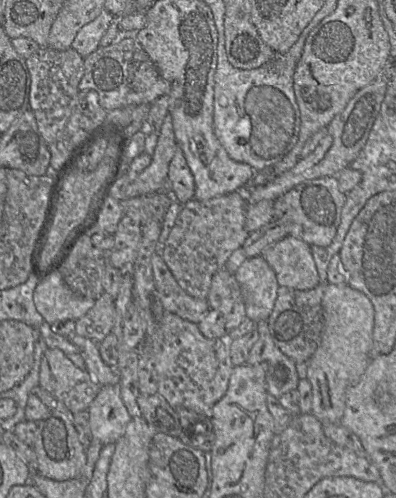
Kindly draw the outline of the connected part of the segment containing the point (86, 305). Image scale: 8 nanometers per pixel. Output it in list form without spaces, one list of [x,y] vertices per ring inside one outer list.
[[[56,271],[39,281],[33,293],[33,302],[44,321],[52,324],[76,321],[94,306],[95,299],[74,293]]]

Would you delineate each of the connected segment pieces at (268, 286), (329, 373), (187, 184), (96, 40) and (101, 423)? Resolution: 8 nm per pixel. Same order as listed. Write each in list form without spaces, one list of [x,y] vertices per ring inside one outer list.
[[[258,256],[246,259],[235,278],[243,294],[247,318],[266,322],[280,288],[275,272],[264,258]]]
[[[330,284],[322,299],[324,326],[320,344],[305,366],[305,379],[311,385],[311,403],[308,414],[319,419],[322,424],[339,423],[345,409],[347,390],[355,384],[365,372],[373,358],[372,333],[374,327],[374,307],[366,295],[348,284]]]
[[[180,147],[177,148],[169,165],[167,191],[182,204],[194,199],[194,177]]]
[[[104,8],[93,21],[78,31],[71,49],[77,51],[84,58],[93,53],[99,48],[101,38],[114,21],[115,16]]]
[[[103,385],[87,408],[92,440],[102,445],[115,444],[133,419],[128,413],[117,385]]]

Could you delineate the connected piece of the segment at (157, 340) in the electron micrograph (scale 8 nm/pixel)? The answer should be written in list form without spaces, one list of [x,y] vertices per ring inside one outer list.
[[[164,311],[163,316],[159,322],[159,325],[157,327],[157,330],[154,334],[154,339],[153,339],[153,353],[151,353],[151,358],[148,359],[146,362],[146,369],[151,372],[152,377],[154,381],[157,384],[157,393],[162,396],[168,404],[175,410],[179,408],[186,408],[189,410],[192,410],[196,412],[197,414],[207,416],[211,418],[212,416],[212,407],[213,405],[218,402],[227,392],[228,389],[228,384],[229,384],[229,379],[231,376],[231,373],[234,369],[234,365],[231,362],[230,359],[230,339],[229,338],[220,338],[220,339],[207,339],[205,338],[199,328],[197,323],[190,322],[188,320],[185,320],[178,315]]]

